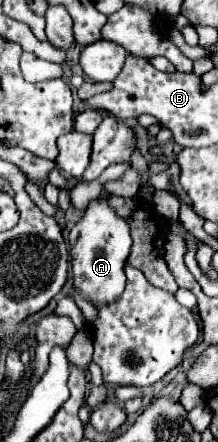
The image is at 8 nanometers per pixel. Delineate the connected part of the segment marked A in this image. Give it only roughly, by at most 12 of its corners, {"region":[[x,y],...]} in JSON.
{"region":[[106,193],[72,227],[74,285],[116,301],[132,237]]}

